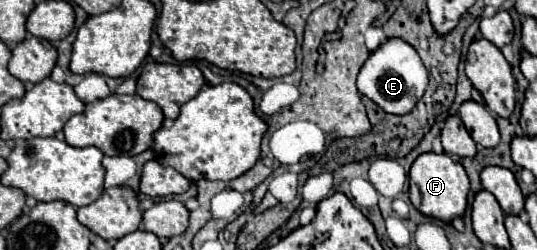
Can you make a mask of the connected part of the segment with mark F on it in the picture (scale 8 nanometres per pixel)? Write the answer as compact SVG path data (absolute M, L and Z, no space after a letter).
M427 152L421 154L409 172L409 196L411 204L429 218L437 218L445 224L451 224L455 218L463 216L467 210L467 196L469 196L469 178L459 162L453 162L449 154L435 154Z

